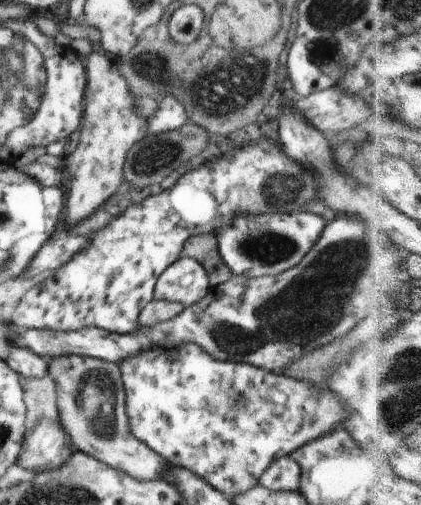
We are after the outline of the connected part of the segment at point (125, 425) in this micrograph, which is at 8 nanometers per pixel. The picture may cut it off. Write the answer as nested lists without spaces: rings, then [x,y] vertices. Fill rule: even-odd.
[[[69,354],[53,358],[48,374],[55,382],[58,423],[71,437],[75,449],[128,473],[132,478],[167,481],[164,469],[171,465],[131,433],[118,363]]]

